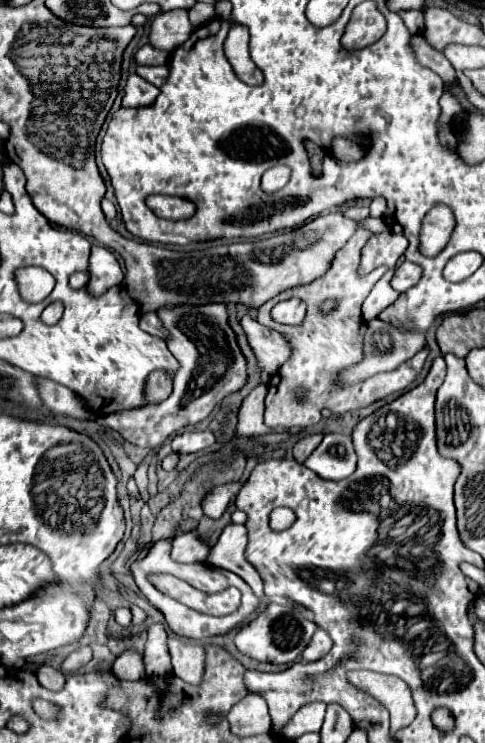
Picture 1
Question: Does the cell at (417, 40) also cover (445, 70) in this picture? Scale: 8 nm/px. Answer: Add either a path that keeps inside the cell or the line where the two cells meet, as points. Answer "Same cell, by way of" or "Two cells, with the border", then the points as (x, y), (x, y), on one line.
Same cell, by way of (425, 59)

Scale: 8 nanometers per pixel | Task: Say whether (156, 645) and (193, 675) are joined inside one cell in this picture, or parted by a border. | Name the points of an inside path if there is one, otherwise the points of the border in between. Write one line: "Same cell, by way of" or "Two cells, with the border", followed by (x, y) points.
Two cells, with the border (169, 637), (167, 638), (167, 648), (171, 657), (172, 674)

